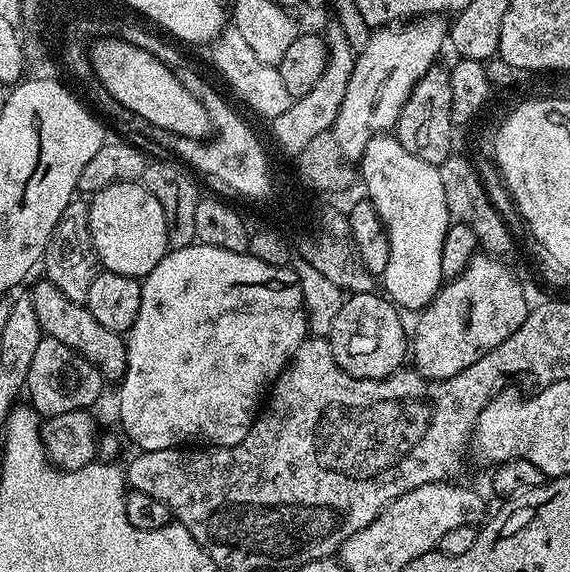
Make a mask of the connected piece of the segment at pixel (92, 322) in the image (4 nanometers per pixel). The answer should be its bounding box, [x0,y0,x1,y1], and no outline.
[31,280,127,383]

